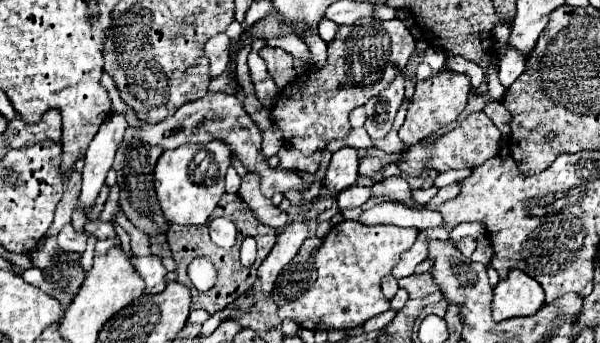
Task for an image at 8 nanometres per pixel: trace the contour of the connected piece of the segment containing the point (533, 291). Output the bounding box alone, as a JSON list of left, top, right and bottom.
[491,269,545,321]

